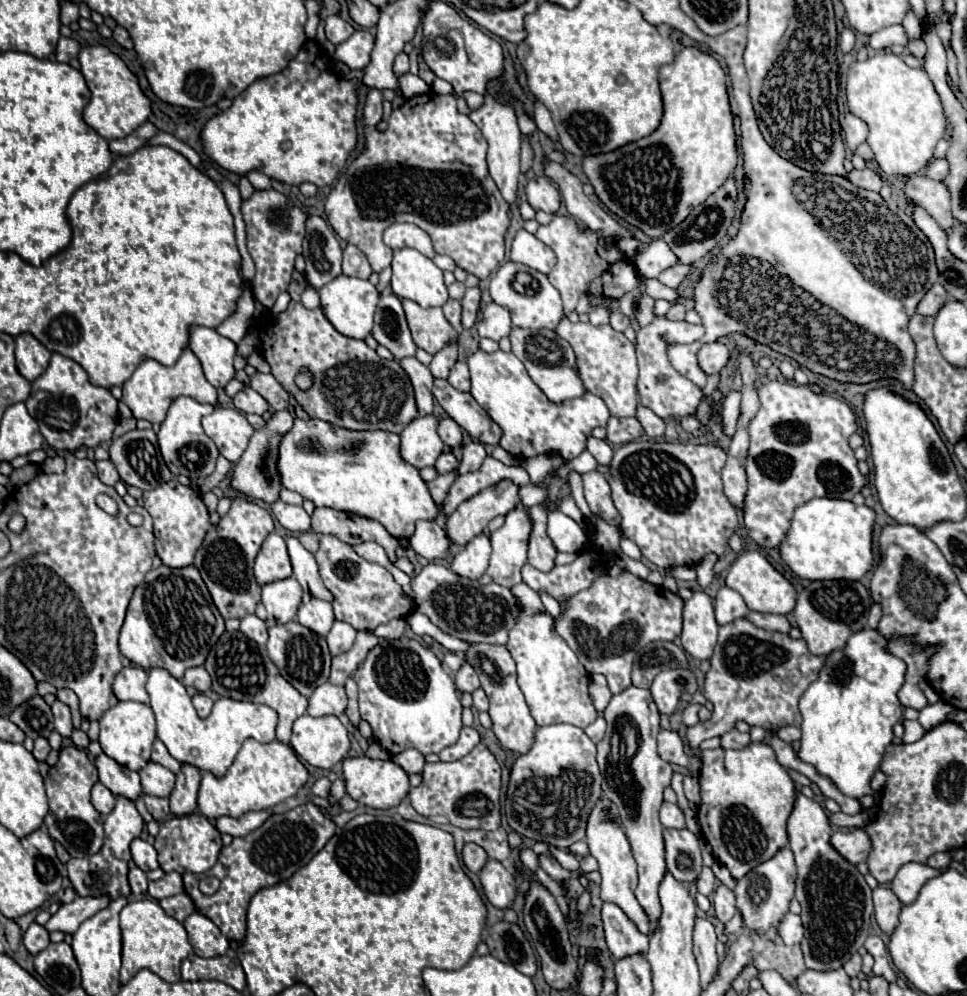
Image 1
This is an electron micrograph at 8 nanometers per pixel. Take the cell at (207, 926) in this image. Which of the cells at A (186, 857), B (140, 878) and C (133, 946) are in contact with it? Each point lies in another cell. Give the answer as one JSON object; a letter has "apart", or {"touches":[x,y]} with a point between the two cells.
{"A":"apart","B":"apart","C":{"touches":[187,937]}}

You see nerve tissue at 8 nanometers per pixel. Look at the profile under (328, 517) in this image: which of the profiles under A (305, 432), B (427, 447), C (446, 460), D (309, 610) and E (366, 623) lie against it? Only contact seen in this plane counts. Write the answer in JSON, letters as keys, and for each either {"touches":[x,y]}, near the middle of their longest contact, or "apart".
{"A":{"touches":[361,515]},"B":"apart","C":"apart","D":"apart","E":{"touches":[338,539]}}

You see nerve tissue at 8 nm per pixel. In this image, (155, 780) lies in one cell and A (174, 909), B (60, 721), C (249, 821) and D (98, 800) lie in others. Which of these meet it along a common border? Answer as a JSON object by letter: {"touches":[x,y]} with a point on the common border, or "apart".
{"A":"apart","B":"apart","C":"apart","D":"apart"}

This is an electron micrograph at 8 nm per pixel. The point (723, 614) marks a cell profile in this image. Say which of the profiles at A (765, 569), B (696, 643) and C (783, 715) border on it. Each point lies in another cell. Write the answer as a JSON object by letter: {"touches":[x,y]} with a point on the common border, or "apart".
{"A":{"touches":[739,593]},"B":{"touches":[714,611]},"C":{"touches":[732,621]}}

